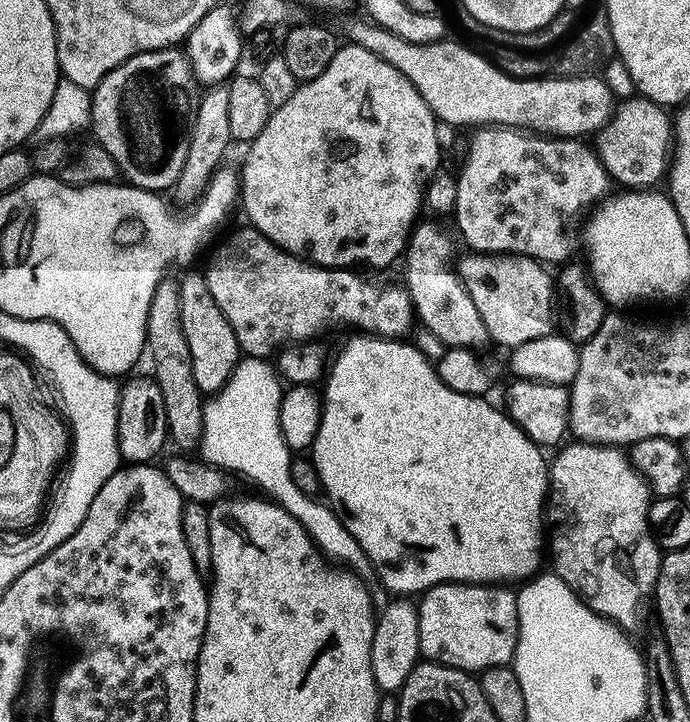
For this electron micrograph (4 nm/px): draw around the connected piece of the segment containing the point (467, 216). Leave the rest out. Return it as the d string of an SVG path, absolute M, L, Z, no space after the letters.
M480 126L473 132L476 133L468 140L464 165L455 177L457 200L454 218L461 238L472 247L469 249L476 254L531 256L545 266L560 266L571 261L576 240L578 244L576 219L595 209L609 195L608 187L614 184L596 155L595 147L580 138L541 136L522 128Z

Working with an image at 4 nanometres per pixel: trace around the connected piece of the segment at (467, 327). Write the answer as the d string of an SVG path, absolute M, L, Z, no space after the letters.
M417 223L409 233L408 244L402 258L404 286L412 300L417 319L446 348L480 348L489 345L488 331L473 298L459 278L459 273L450 270L452 242L448 235L432 224Z

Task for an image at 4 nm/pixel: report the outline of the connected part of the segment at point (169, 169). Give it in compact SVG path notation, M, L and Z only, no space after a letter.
M173 46L143 52L122 62L122 66L110 70L110 74L106 74L106 78L102 78L102 82L91 89L90 132L96 135L93 136L95 143L101 144L106 154L114 158L120 176L132 187L164 194L178 182L183 163L186 162L190 120L188 116L184 117L183 110L172 101L172 92L188 92L192 84L194 77L187 51Z

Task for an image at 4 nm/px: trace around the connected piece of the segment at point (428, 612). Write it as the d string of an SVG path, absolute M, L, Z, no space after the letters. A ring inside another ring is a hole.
M439 584L418 600L420 655L433 664L445 664L469 674L494 666L508 666L516 655L520 619L516 592L491 584Z

